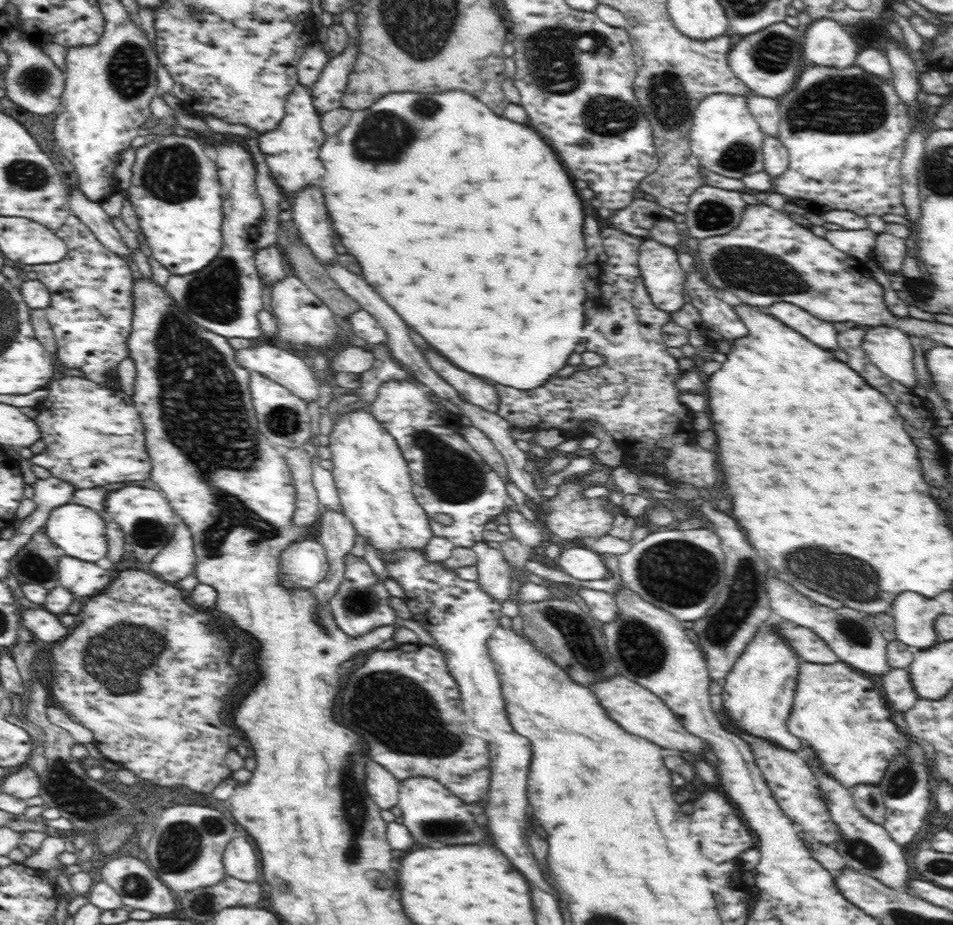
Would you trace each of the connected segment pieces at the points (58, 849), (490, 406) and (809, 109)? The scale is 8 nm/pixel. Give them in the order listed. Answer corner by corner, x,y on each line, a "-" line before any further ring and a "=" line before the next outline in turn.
49,835
46,840
42,840
37,853
26,856
26,861
22,864
27,868
38,870
38,873
57,869
59,873
65,875
67,868
58,860
58,855
65,850
66,841
64,841
64,837
=
426,352
426,360
434,372
438,372
440,379
448,382
458,392
458,397
473,404
474,407
482,408
484,411
497,414
499,408
499,397
496,386
486,384
478,376
460,372
454,364
448,364
444,356
438,352
=
805,63
794,86
784,94
779,111
778,137
787,148
789,159
787,169
774,182
775,192
788,196
792,204
805,208
812,217
830,210
850,211
863,217
905,216
901,160
905,155
904,142
912,131
913,123
891,79
878,78
855,64
850,68
834,68

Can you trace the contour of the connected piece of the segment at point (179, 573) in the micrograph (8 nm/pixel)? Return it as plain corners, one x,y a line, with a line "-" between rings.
183,521
176,526
176,532
168,544
155,555
154,560
149,564
150,566
146,566
147,570
154,570
157,576
175,585
180,580
184,580
188,574
193,574
196,553
194,553
194,543
192,543
192,532

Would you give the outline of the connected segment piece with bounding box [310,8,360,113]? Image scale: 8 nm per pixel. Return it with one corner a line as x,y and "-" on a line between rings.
351,8
342,13
341,23
349,35
349,42
340,54
331,55
322,68
318,82
311,87
312,101
318,112
325,113
341,107
348,75
352,72
357,55
360,31
357,28
357,13

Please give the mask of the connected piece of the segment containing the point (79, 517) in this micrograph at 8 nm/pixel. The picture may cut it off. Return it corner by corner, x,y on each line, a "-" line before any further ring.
68,503
50,510
50,517
45,527
47,537
60,548
62,554
84,562
98,562
108,554
107,524
106,520
91,508

